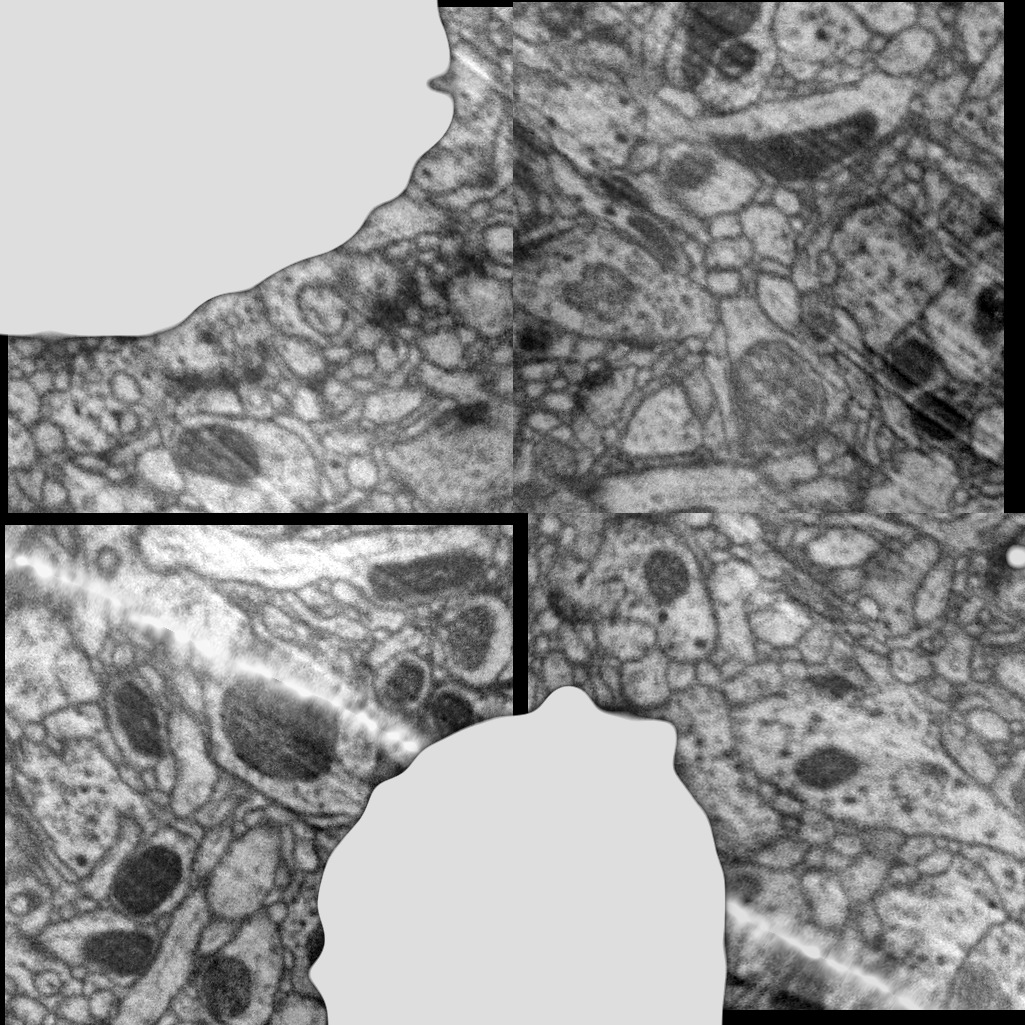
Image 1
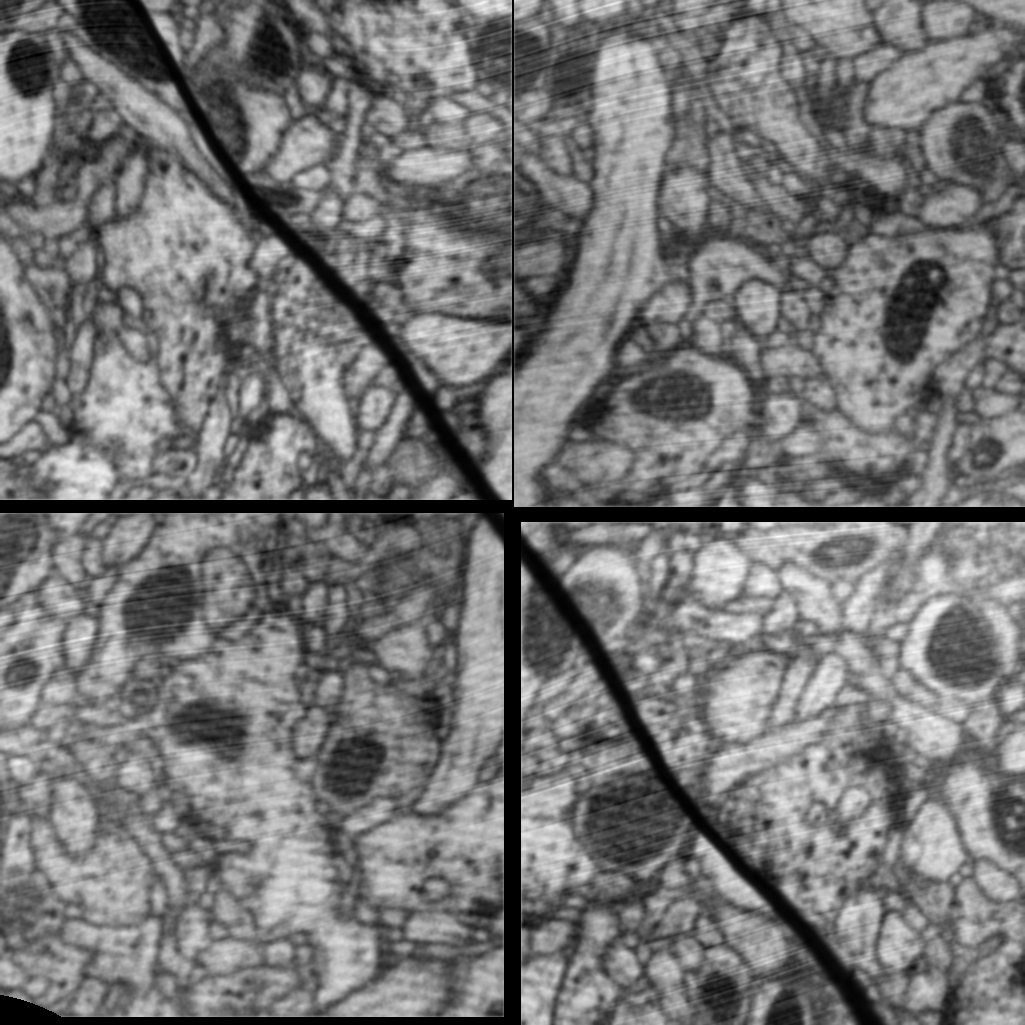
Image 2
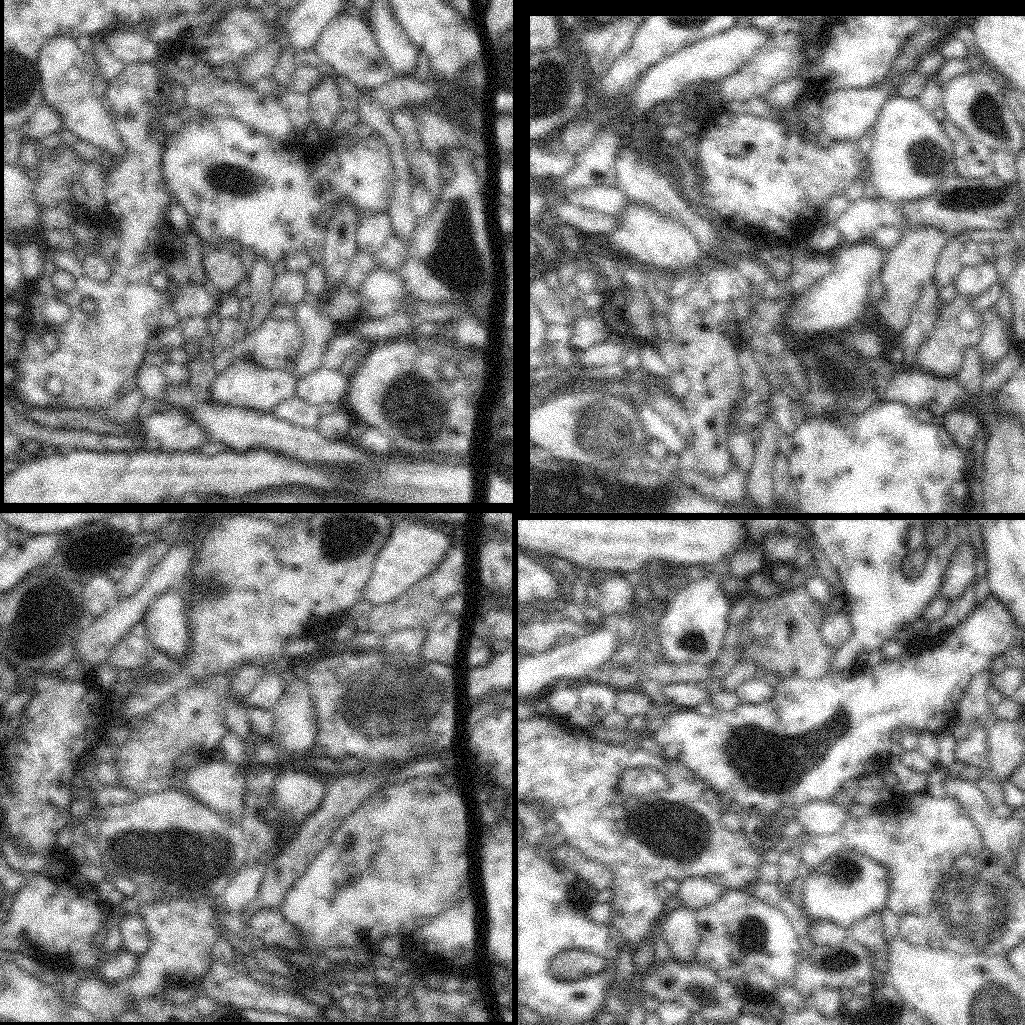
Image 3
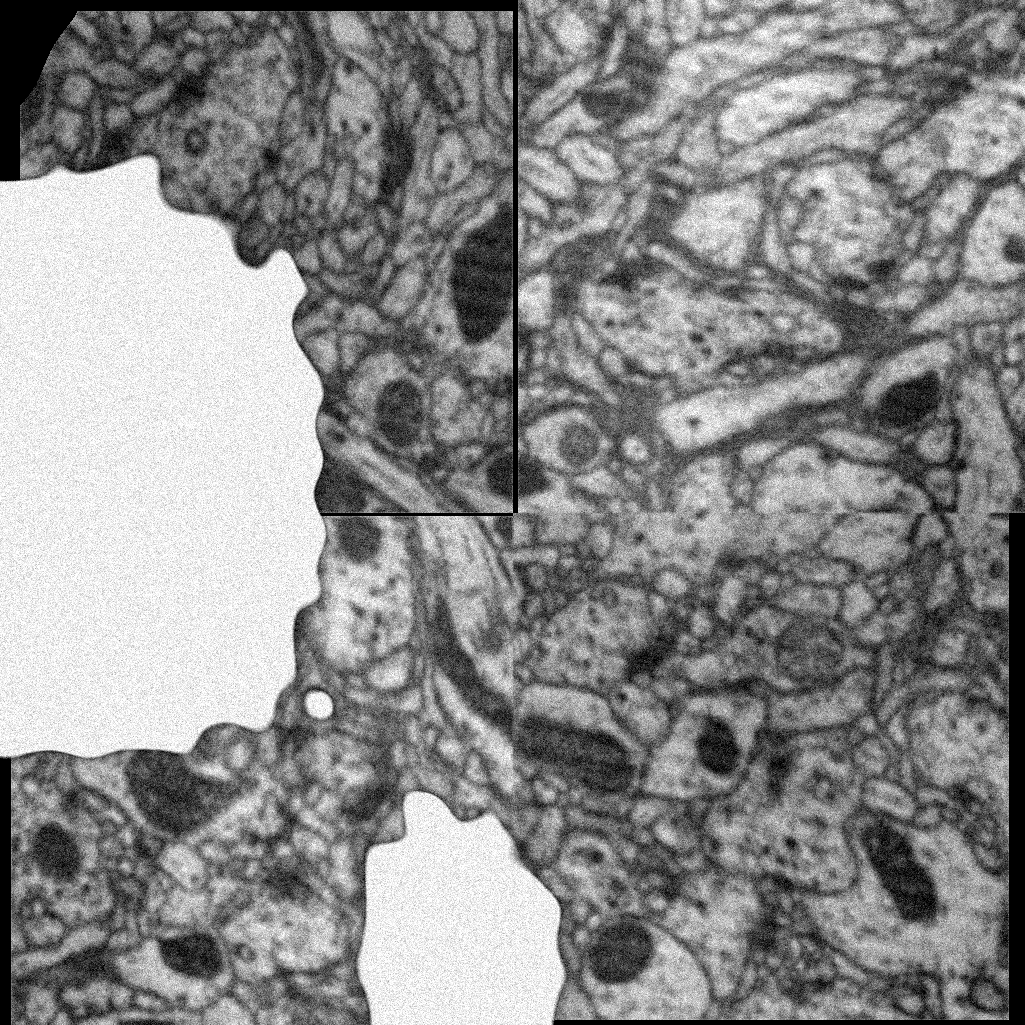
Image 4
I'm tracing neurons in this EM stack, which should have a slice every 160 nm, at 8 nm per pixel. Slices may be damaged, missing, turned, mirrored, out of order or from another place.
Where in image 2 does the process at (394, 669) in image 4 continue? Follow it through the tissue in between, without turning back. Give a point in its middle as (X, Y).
(421, 926)

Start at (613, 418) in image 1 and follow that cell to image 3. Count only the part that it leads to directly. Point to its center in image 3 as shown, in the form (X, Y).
(411, 612)

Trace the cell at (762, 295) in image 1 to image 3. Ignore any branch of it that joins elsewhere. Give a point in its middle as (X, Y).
(163, 618)

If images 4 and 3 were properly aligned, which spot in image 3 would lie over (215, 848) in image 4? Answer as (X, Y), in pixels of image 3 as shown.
(822, 784)

